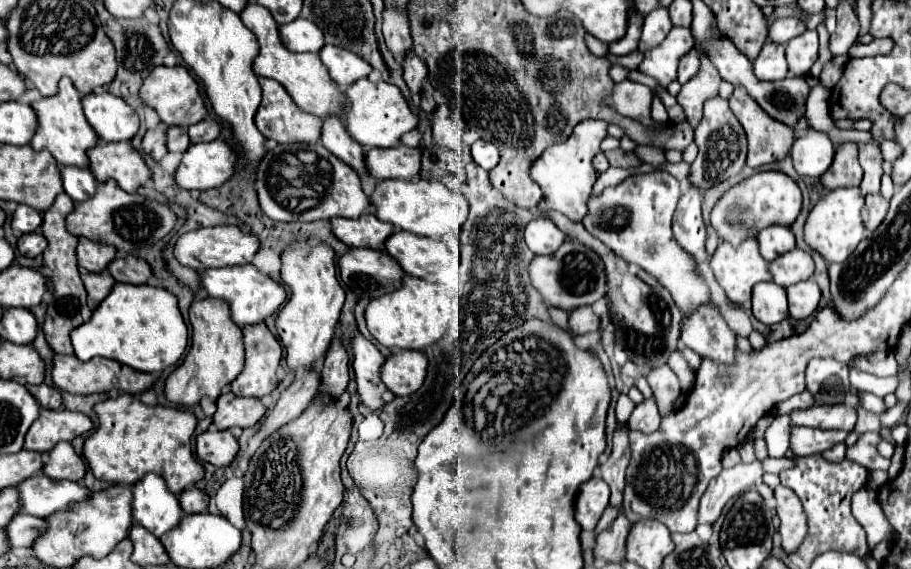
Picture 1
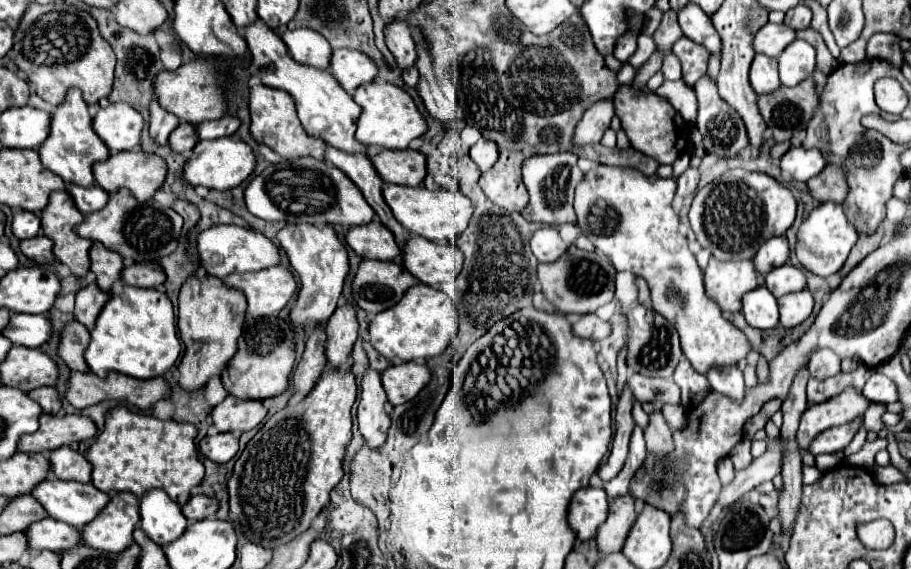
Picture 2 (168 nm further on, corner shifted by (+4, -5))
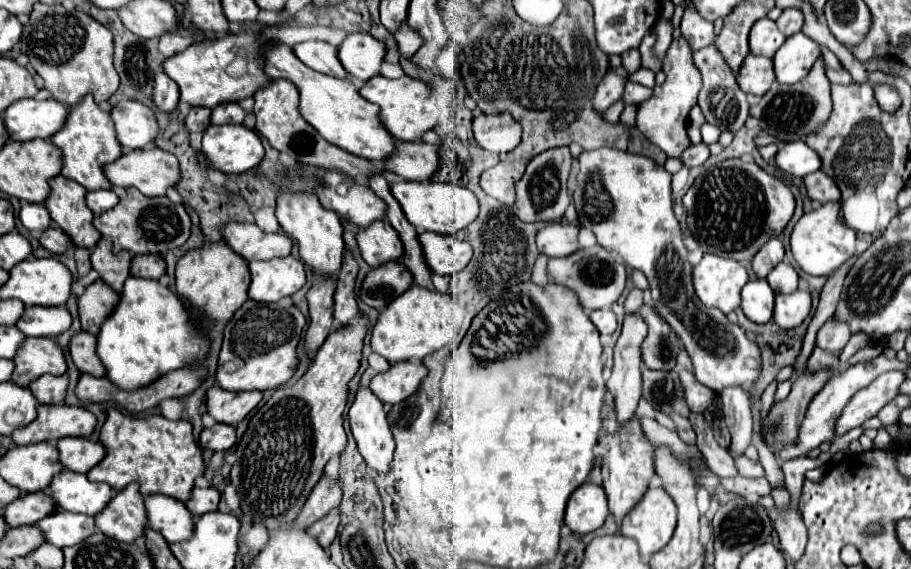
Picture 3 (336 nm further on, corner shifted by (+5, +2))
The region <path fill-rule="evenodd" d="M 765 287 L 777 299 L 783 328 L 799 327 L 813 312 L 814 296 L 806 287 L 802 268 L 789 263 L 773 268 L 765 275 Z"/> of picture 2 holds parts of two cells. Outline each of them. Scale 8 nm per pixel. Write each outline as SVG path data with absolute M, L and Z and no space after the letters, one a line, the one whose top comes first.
M785 263L765 275L765 287L776 299L799 292L806 288L806 277L804 270L792 264Z
M806 287L799 292L785 294L777 299L779 308L779 323L783 328L799 327L813 312L814 296Z

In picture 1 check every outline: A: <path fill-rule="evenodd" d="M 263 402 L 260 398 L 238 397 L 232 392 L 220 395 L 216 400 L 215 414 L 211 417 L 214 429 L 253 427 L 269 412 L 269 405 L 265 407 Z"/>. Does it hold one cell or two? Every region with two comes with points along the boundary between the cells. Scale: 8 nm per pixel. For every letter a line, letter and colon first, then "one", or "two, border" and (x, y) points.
A: one

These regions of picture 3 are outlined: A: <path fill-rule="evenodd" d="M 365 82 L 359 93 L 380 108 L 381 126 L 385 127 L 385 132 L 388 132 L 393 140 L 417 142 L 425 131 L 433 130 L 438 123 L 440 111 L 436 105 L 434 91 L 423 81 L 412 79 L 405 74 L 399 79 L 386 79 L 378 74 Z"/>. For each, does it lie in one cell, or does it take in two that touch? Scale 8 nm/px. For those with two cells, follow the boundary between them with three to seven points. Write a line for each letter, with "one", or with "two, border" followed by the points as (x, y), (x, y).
A: one

